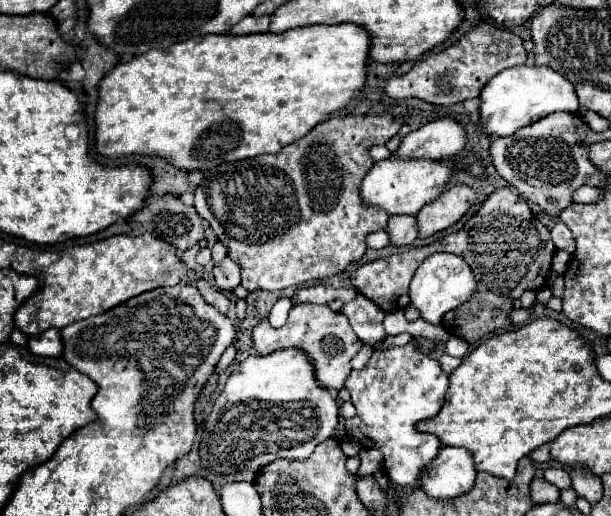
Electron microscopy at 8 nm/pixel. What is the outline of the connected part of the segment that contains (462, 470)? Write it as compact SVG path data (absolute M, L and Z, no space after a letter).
M445 446L435 462L423 472L421 488L433 498L455 498L473 488L475 476L477 470L471 452Z

